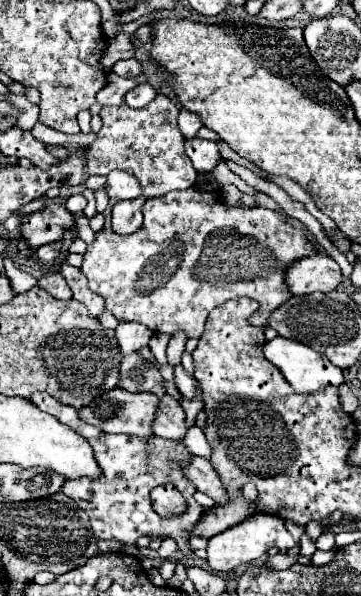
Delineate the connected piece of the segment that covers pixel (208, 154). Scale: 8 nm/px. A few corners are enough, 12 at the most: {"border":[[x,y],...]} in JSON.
{"border":[[186,139],[186,155],[206,173],[220,161],[214,141]]}

